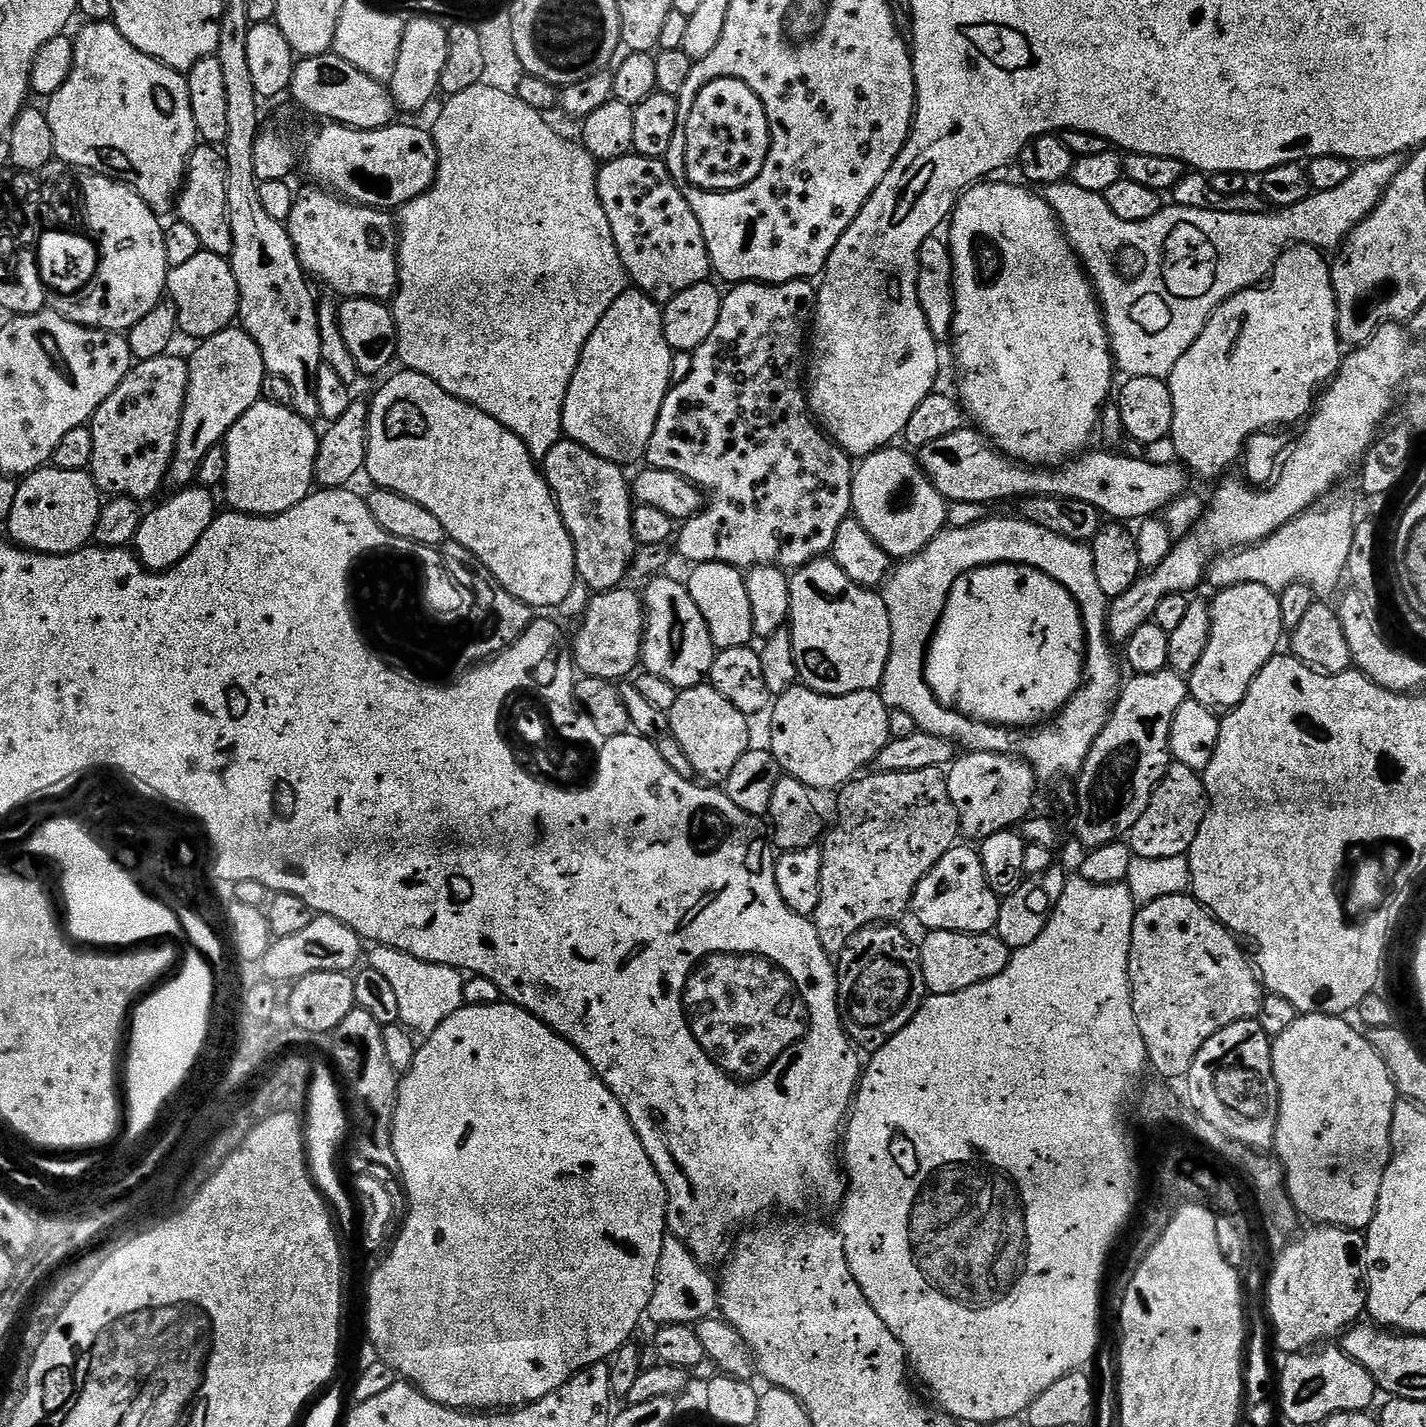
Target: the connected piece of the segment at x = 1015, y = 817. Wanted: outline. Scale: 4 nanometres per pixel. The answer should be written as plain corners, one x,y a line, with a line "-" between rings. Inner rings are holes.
970,752
953,760
946,775
950,802
954,802
954,810
958,810
960,831
965,837
976,840
972,842
983,842
987,836
1015,829
1032,812
1030,810
1032,799
1036,796
1038,777
1027,760
1016,756
1003,756
997,752

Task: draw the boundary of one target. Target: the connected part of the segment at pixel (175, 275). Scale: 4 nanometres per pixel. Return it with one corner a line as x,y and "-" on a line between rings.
202,250
190,262
172,268
168,273
167,295
174,302
178,310
178,322
180,332
183,335
193,336
193,341
208,340
214,334
218,334
224,328
233,327
234,321
240,314
240,291
238,282
234,278
234,270
231,263
221,253

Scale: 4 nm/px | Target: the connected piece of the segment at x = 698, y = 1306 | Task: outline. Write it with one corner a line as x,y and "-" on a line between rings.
667,1235
662,1242
662,1258
658,1258
658,1270
656,1271
656,1285
654,1294
648,1303
647,1319
653,1320
653,1325
665,1324
690,1324
696,1326
701,1320
711,1317
718,1308
718,1284
708,1273
709,1269
696,1259
696,1255
687,1248
677,1236

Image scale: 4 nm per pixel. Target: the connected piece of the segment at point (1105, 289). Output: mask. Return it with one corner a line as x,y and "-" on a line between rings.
1400,156
1365,160
1353,167
1350,178
1346,178
1342,186
1334,186
1334,190
1325,192
1313,191
1302,202
1289,208
1268,210
1272,212
1215,212
1164,206
1158,214
1154,214
1154,218
1126,222
1126,218
1118,218
1118,214
1106,206
1101,193
1082,190
1082,186
1071,182
1049,184
1042,195
1059,218
1065,236
1072,243
1072,249
1080,257
1080,263
1096,289
1104,313
1104,326
1112,341
1115,367
1119,371
1121,368
1128,378
1137,376
1162,380
1172,373
1174,366
1178,366
1178,358
1190,350
1198,334
1202,334
1212,311
1227,296
1267,281
1276,259
1285,248
1294,244
1309,244
1311,248
1321,250
1339,249
1344,239
1376,209
1401,167

